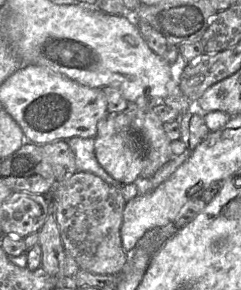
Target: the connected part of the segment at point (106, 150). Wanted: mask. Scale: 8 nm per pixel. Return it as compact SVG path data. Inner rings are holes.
M126 112L108 114L97 126L94 137L95 156L103 169L121 184L132 184L140 177L144 167L144 148L137 135L130 129Z

